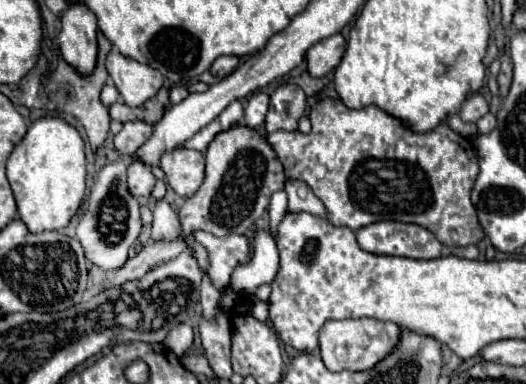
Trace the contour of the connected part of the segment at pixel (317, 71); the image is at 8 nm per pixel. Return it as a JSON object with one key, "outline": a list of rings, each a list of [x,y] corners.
{"outline":[[[335,33],[327,39],[317,41],[309,51],[307,51],[307,67],[313,77],[323,77],[331,69],[335,69],[345,53],[347,41],[341,33]]]}

